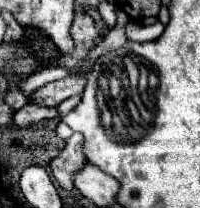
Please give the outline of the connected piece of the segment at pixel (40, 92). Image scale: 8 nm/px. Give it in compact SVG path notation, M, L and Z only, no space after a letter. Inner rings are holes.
M63 77L59 81L47 83L41 89L37 89L29 99L29 103L39 107L57 107L61 101L69 99L71 95L81 95L85 89L85 83L87 83L87 77Z

